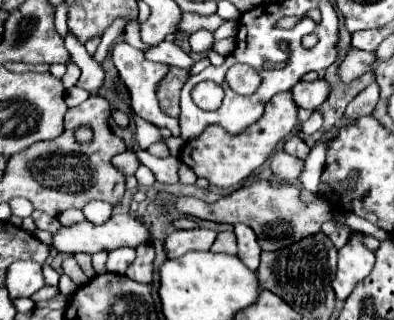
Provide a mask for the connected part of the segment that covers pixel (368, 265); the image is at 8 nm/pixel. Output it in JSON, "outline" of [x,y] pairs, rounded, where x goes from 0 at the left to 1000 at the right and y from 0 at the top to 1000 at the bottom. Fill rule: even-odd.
{"outline":[[[898,734],[888,759],[858,784],[858,847],[843,878],[853,928],[873,941],[893,903],[944,847],[944,834],[944,784],[924,778],[914,741]]]}

